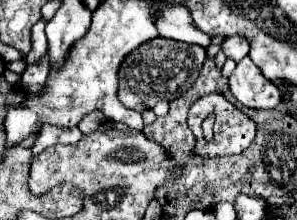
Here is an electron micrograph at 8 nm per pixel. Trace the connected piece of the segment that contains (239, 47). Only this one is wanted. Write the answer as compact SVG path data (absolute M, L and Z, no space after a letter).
M227 36L227 38L221 42L221 52L223 52L227 58L239 62L243 56L247 56L247 52L249 52L249 42L247 42L243 36Z

